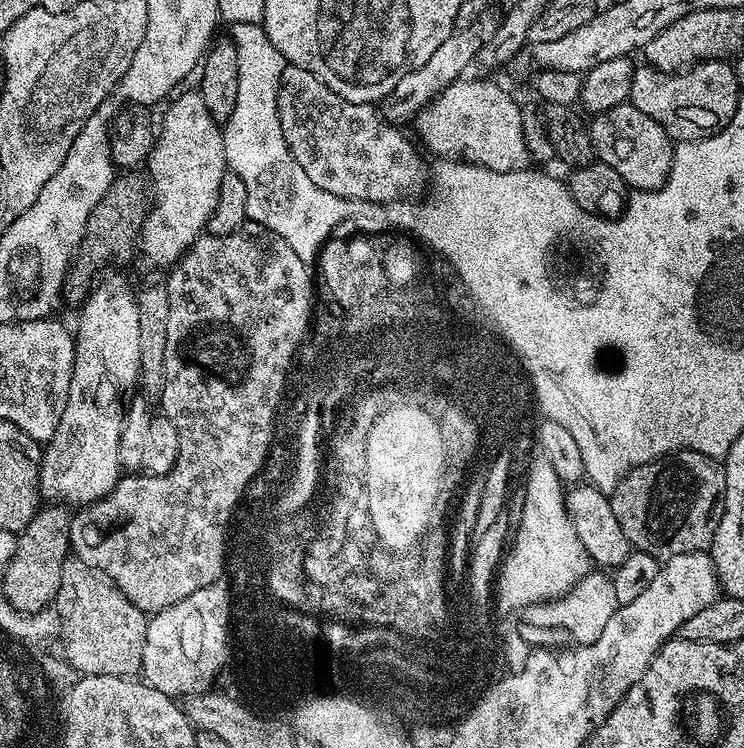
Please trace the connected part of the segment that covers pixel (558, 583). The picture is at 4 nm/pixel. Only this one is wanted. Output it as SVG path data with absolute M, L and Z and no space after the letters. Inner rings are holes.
M545 458L534 461L528 472L528 485L524 488L524 509L520 512L520 529L516 532L516 541L513 544L511 541L498 568L499 587L501 584L505 594L513 601L523 598L527 602L540 596L549 600L552 596L563 596L570 582L576 583L589 575L590 561L582 542L578 542L578 534L574 534L574 526L564 505L565 495L565 485L550 462Z

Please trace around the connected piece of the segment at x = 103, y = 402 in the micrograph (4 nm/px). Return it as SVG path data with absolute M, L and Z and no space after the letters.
M108 270L103 273L97 279L96 283L92 286L92 293L89 294L80 312L80 325L74 328L74 339L76 342L76 353L74 354L74 370L72 371L72 377L70 378L70 390L68 391L68 397L66 398L66 410L62 410L62 419L58 422L58 430L54 434L54 438L47 441L43 445L42 455L40 457L40 494L45 501L48 502L63 502L65 505L73 506L87 506L95 502L95 500L101 500L104 496L112 492L112 487L119 482L122 475L122 469L120 467L120 459L118 458L118 442L120 441L120 435L122 434L122 426L124 425L124 418L126 415L126 407L120 399L127 394L131 388L137 387L140 379L140 351L138 350L138 306L136 305L137 293L132 292L132 288L128 285L128 280L120 272L112 272Z

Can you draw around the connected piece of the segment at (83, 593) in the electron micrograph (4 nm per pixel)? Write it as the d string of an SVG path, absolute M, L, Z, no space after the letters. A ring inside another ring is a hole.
M68 558L64 561L62 566L61 577L63 584L60 587L60 615L64 618L64 635L67 637L68 642L68 655L71 656L69 666L75 669L78 673L84 673L85 676L90 675L123 675L126 672L130 672L138 663L140 663L140 647L146 646L146 630L148 629L149 617L142 610L138 610L138 606L134 606L134 602L130 602L130 598L126 598L126 594L122 594L122 590L118 590L118 586L113 582L111 576L107 576L106 573L100 572L97 568L91 568L86 566L81 560L75 558Z

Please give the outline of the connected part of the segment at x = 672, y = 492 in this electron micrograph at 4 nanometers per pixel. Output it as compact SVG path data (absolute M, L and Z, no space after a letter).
M671 452L669 456L660 456L637 468L631 468L617 482L610 499L614 518L618 518L618 526L622 526L622 534L626 534L629 545L637 552L645 552L663 562L678 554L711 549L718 522L724 513L725 494L726 474L723 463L717 457L697 452Z

